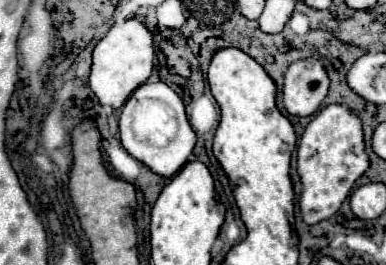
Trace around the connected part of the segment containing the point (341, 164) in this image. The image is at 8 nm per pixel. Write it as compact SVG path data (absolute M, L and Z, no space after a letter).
M328 104L322 108L308 124L298 146L298 174L304 186L300 194L300 210L304 222L318 224L334 216L368 166L370 160L358 114L344 104Z

